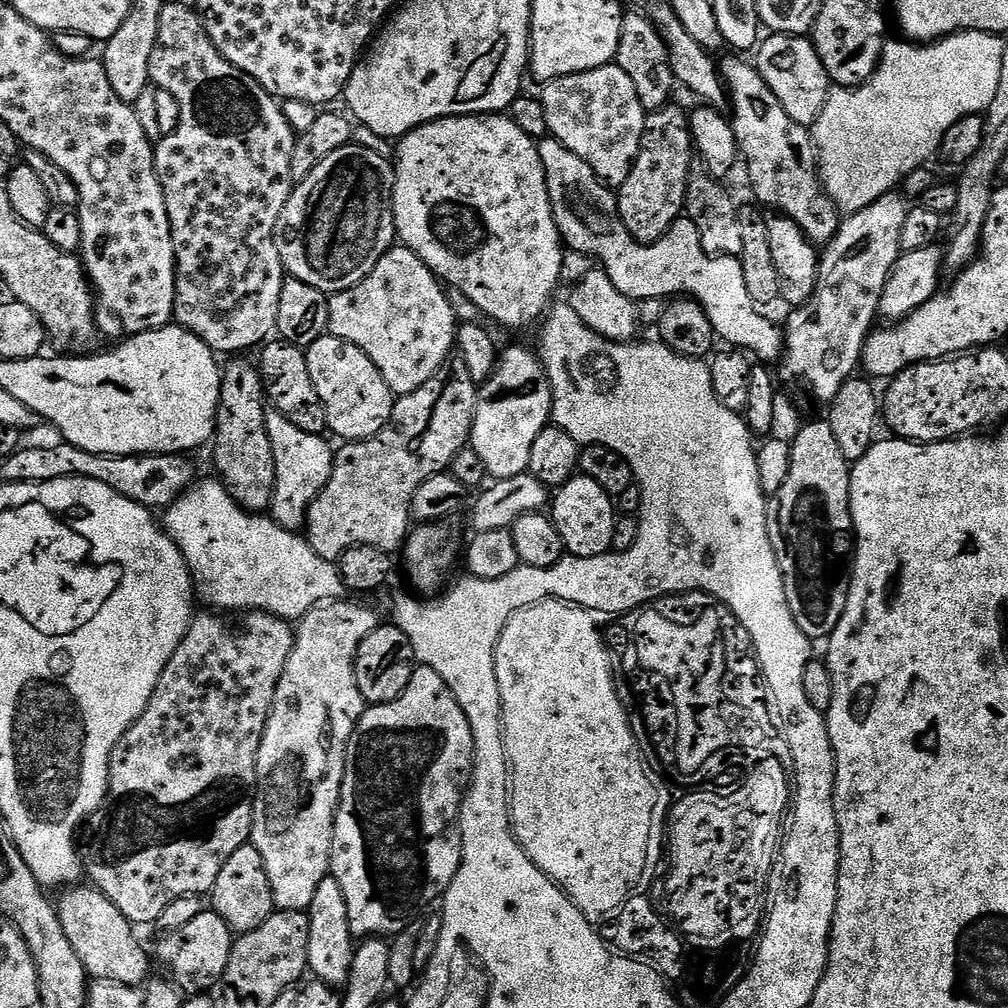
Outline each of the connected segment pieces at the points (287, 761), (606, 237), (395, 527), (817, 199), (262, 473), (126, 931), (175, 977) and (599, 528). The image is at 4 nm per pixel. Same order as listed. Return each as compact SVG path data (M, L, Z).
M355 599L319 604L300 617L294 628L294 650L290 650L286 670L282 670L272 713L268 716L258 750L256 774L259 780L250 843L262 854L262 862L266 862L266 878L270 878L276 908L282 912L307 912L310 902L314 902L314 893L329 876L332 866L332 839L346 770L346 750L366 707L354 678L354 662L362 638L382 623L374 609L352 600Z
M551 138L539 141L542 166L546 170L546 186L552 203L552 213L556 219L556 225L560 231L560 239L569 249L584 252L593 256L598 261L599 267L634 302L646 298L676 298L683 294L685 297L697 300L706 310L706 318L710 318L710 326L714 326L717 337L724 340L725 345L745 353L757 352L764 360L781 359L784 351L784 333L781 325L776 325L768 316L763 316L761 309L752 303L750 294L746 290L746 278L742 278L742 266L735 256L708 256L706 250L702 250L702 242L698 238L698 226L687 218L675 220L672 229L664 237L653 244L640 244L626 230L626 226L619 218L612 218L608 224L608 232L584 232L584 196L604 196L610 192L609 185L602 180L597 180L594 170L578 154L566 150L562 142Z
M450 358L436 371L430 382L422 382L418 390L399 397L392 405L392 417L388 425L368 440L353 440L335 453L332 462L330 482L314 498L308 508L306 539L318 558L339 561L340 555L354 546L374 546L389 554L396 554L404 547L410 529L413 527L412 503L414 490L439 472L451 469L454 454L469 443L472 423L476 417L478 384L470 378L466 362Z
M728 55L732 56L719 61L719 73L730 93L730 119L738 138L743 167L744 164L748 167L748 180L752 183L753 194L757 196L755 199L798 222L813 244L827 244L840 229L842 212L820 183L816 141L812 139L811 131L805 125L794 122L790 114L782 110L782 102L774 98L774 90L766 86L755 63L748 61L747 64L744 61L747 59L739 55Z
M232 358L229 364L225 363L222 368L222 375L220 377L220 405L216 411L216 435L211 441L210 449L212 448L212 460L216 463L215 475L218 477L221 484L228 489L230 495L236 499L248 512L255 512L257 514L264 514L271 509L272 506L272 491L276 485L276 467L274 466L274 450L270 446L270 434L266 430L266 418L268 417L270 408L266 403L266 397L264 395L264 380L260 376L259 367L255 363L252 364L248 358Z
M72 886L64 892L58 899L58 911L60 921L62 922L62 930L66 930L66 938L70 938L70 946L74 946L74 950L78 953L78 958L82 958L82 966L89 974L93 981L109 980L110 982L118 982L119 984L130 984L140 986L149 979L148 973L148 956L150 960L150 952L140 945L140 940L136 937L137 929L122 914L122 910L118 910L118 906L114 906L114 902L110 902L110 898L106 898L106 894L102 894L94 886L88 888L80 888L81 886Z
M206 910L192 919L182 930L165 932L159 937L161 940L154 948L154 956L168 967L167 975L171 983L180 987L185 994L204 994L212 983L223 981L224 971L230 962L230 954L234 943L232 927L226 918L217 912Z
M577 474L555 489L550 500L550 515L567 555L594 558L607 556L612 551L618 508L613 497L606 490L602 490L602 486L594 482L594 478Z

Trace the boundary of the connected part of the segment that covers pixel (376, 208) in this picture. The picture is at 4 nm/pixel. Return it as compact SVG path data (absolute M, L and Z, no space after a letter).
M355 142L347 144L342 150L334 150L330 158L322 158L307 178L293 187L276 227L278 254L291 279L306 282L325 294L350 290L362 282L362 278L366 278L366 274L370 274L370 270L374 270L380 259L394 247L398 240L392 209L396 169L393 161L384 155L383 151L375 152Z

